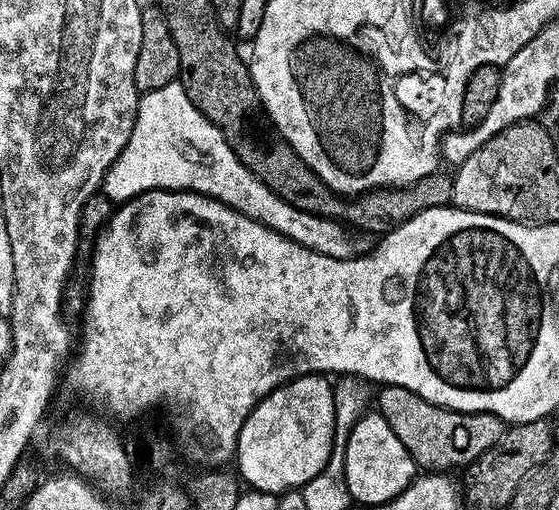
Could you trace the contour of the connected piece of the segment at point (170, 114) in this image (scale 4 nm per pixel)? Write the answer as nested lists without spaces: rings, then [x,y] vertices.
[[[180,80],[140,94],[130,138],[102,179],[100,192],[113,203],[124,203],[148,189],[187,189],[213,197],[287,239],[328,257],[343,259],[356,257],[359,253],[356,239],[349,237],[350,230],[342,222],[291,207],[291,203],[279,199],[271,187],[251,175],[251,171],[239,163],[227,139],[223,139],[219,127],[212,125],[194,107],[191,99],[187,99],[187,91]]]

